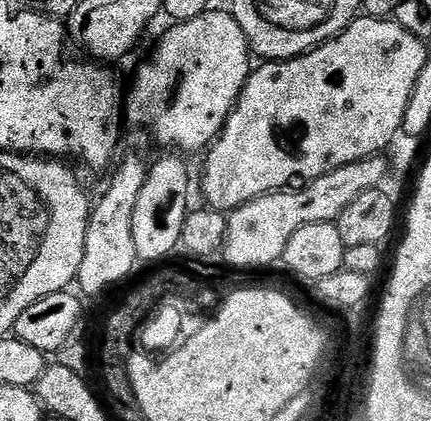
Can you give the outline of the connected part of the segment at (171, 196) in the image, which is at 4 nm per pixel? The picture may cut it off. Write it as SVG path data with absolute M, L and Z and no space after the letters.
M166 152L162 159L155 161L150 168L150 174L146 178L146 183L144 184L144 188L140 188L140 197L136 199L136 209L132 215L132 241L136 243L136 252L138 253L138 261L139 263L145 264L145 262L158 262L154 264L162 264L166 257L169 256L173 250L177 251L179 247L182 245L182 241L180 240L180 232L184 232L184 220L186 219L186 215L188 211L191 209L192 203L190 203L190 178L186 175L186 162L185 157L179 156L174 152Z

